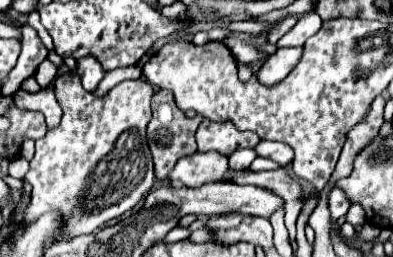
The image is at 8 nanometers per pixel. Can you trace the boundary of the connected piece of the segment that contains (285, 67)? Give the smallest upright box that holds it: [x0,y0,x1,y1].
[257,46,303,86]

